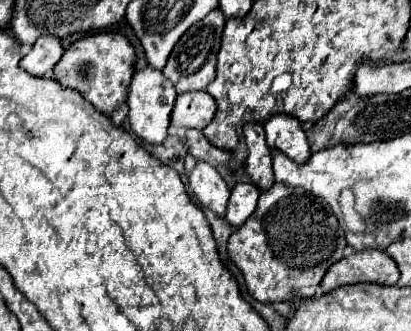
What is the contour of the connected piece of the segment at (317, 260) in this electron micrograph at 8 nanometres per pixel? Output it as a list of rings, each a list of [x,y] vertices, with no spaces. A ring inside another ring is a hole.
[[[237,183],[227,201],[225,221],[237,227],[227,243],[229,259],[243,273],[249,293],[261,303],[287,301],[293,293],[313,297],[327,269],[343,259],[347,245],[343,229],[323,199],[283,183],[275,183],[271,189],[261,191],[261,195],[253,183]]]

